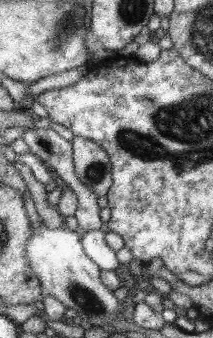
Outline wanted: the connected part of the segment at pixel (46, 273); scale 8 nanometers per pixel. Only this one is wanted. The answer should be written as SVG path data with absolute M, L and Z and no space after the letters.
M41 222L41 225L39 227L35 227L35 229L31 229L31 236L27 238L27 261L29 262L31 273L35 275L39 279L39 293L41 293L41 299L44 297L53 297L53 299L57 299L59 303L62 303L62 305L67 309L73 309L73 311L76 311L77 315L81 315L82 318L88 318L89 316L97 315L99 318L113 318L114 316L121 316L123 319L125 317L123 316L122 312L124 310L124 301L119 301L114 295L113 290L108 290L105 285L103 285L101 280L101 273L102 270L99 269L98 265L95 265L94 261L91 261L90 257L87 257L86 253L83 253L81 251L81 244L82 241L79 241L79 235L77 233L73 233L73 231L63 231L63 227L58 229L48 229L45 227L45 225Z

